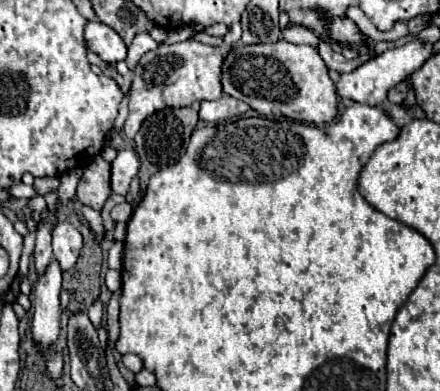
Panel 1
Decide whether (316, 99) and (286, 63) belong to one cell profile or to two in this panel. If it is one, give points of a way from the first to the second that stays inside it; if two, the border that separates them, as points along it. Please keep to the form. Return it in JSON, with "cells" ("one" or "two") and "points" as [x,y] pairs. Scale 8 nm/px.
{"cells":"one","points":[[308,77]]}

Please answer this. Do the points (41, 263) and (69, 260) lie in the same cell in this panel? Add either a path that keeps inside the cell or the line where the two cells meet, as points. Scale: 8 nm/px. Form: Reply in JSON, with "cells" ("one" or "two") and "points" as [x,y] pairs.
{"cells":"two","points":[[56,261],[56,257],[52,246],[51,231],[54,227],[54,224],[56,224],[57,221],[59,221]]}

